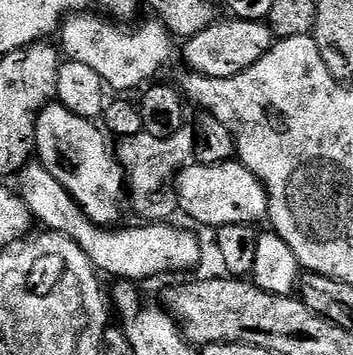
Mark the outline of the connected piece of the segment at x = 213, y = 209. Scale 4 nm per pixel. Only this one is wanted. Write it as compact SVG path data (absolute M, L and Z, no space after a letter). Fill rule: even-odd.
M239 161L193 162L178 172L174 180L174 195L181 212L185 211L194 222L211 229L243 223L260 225L268 219L268 191L264 182Z

